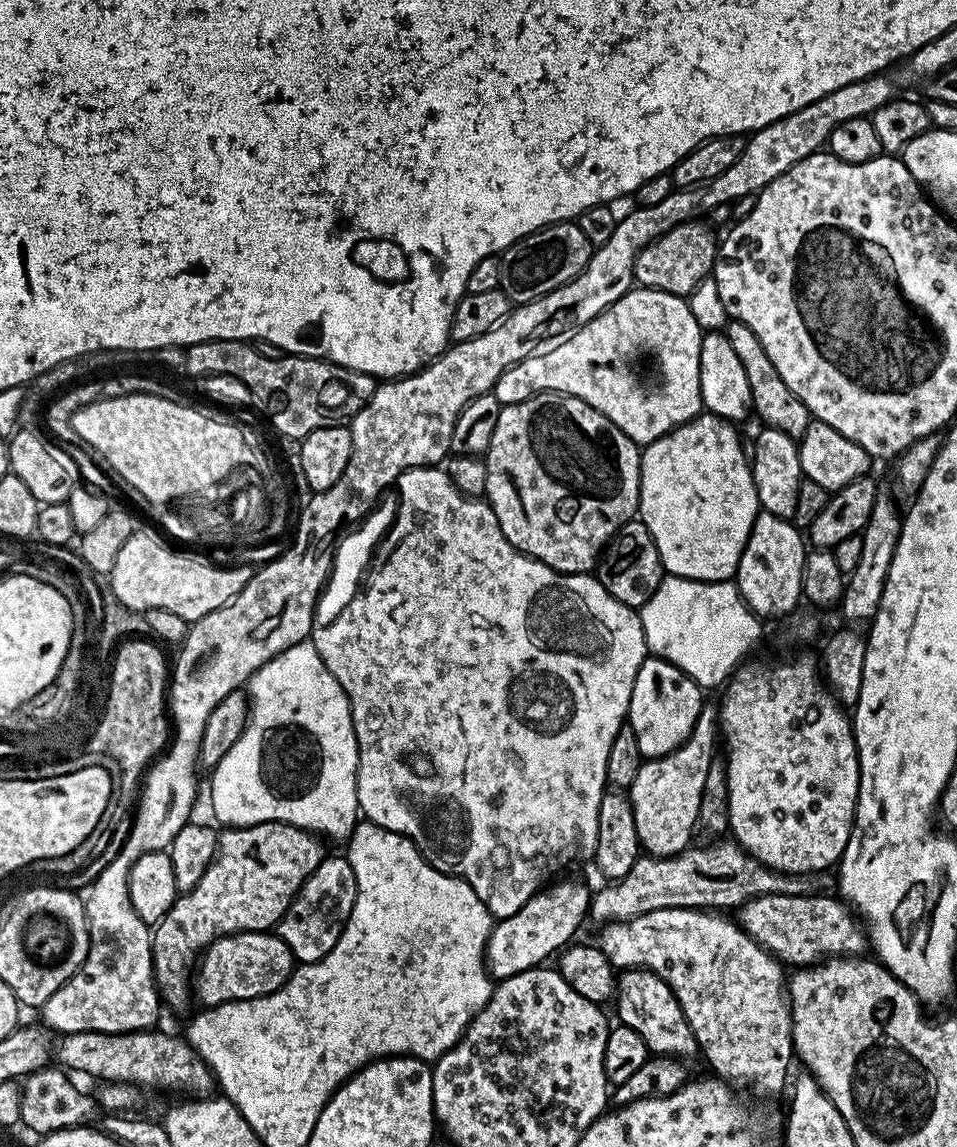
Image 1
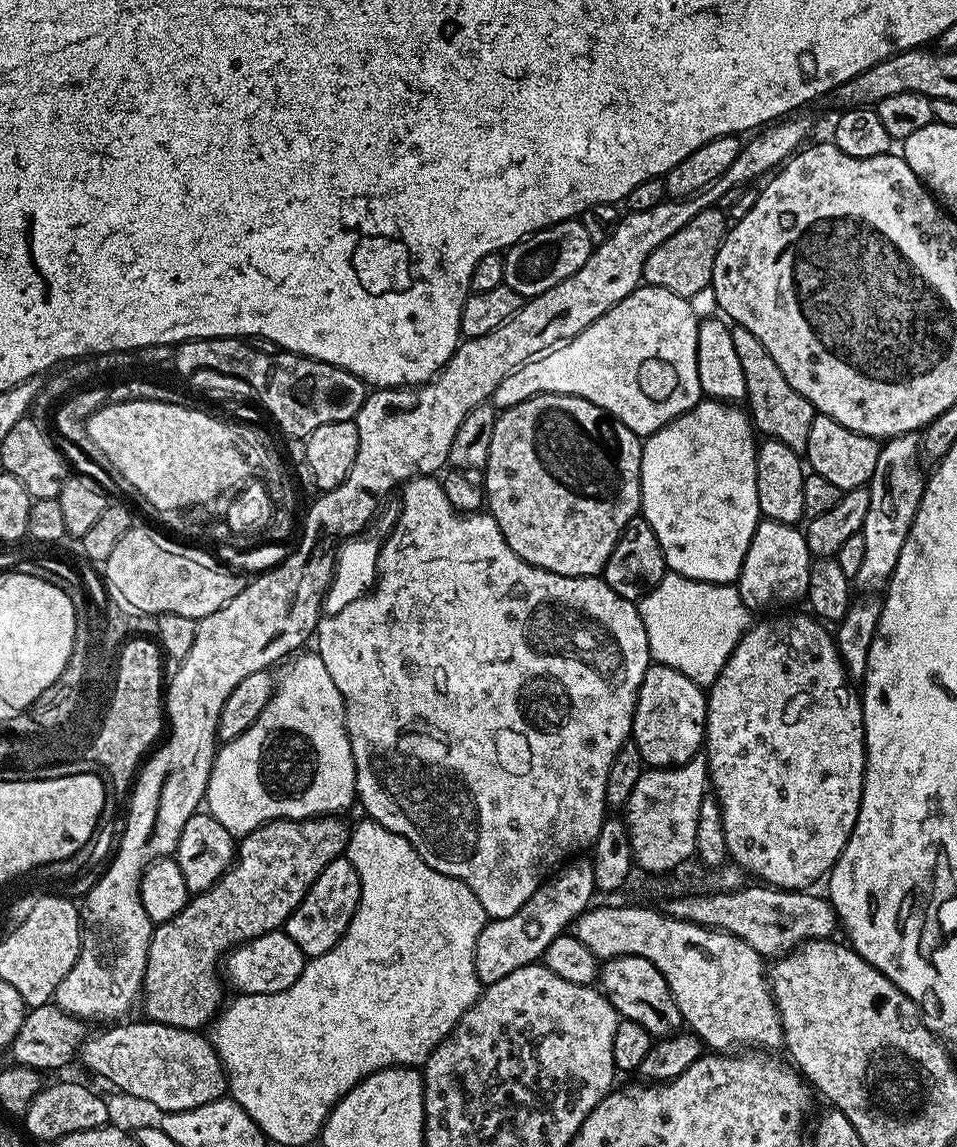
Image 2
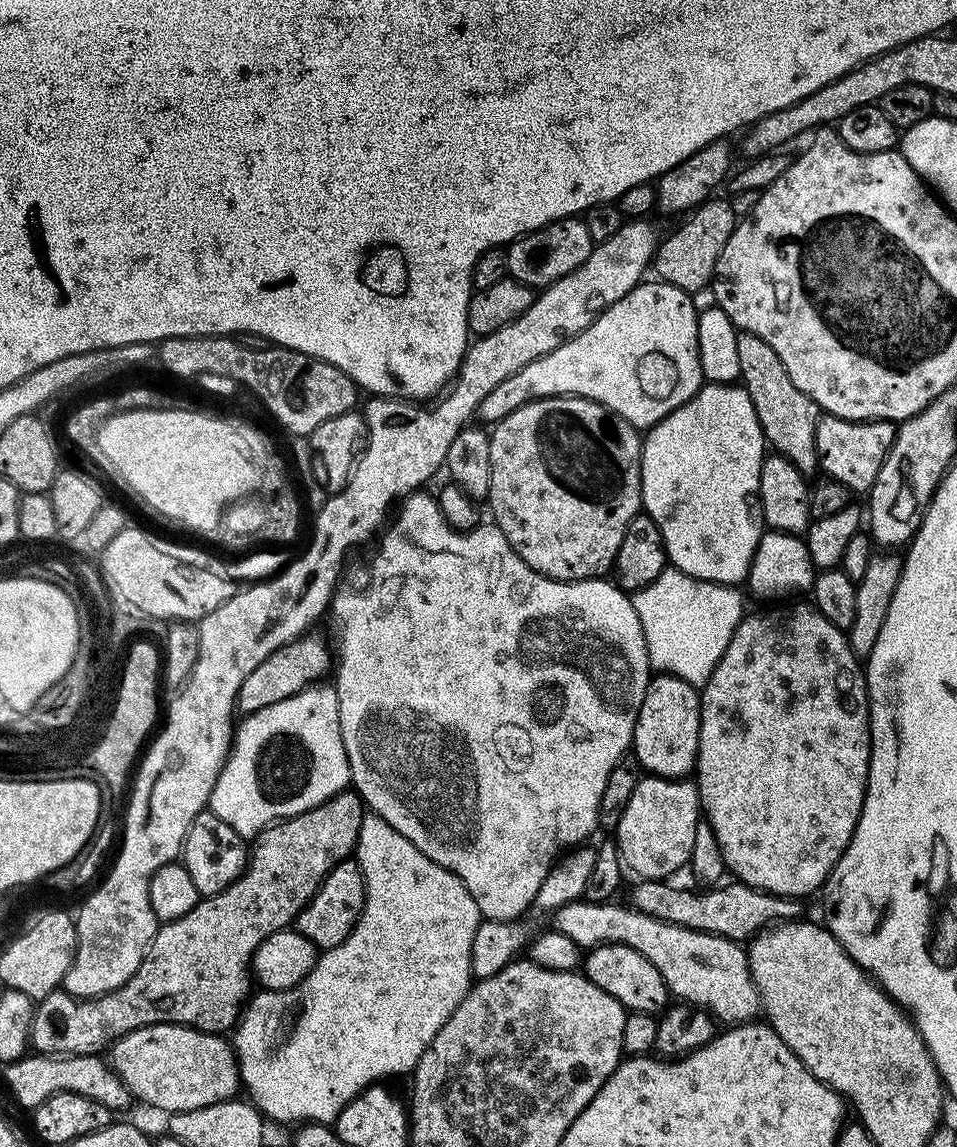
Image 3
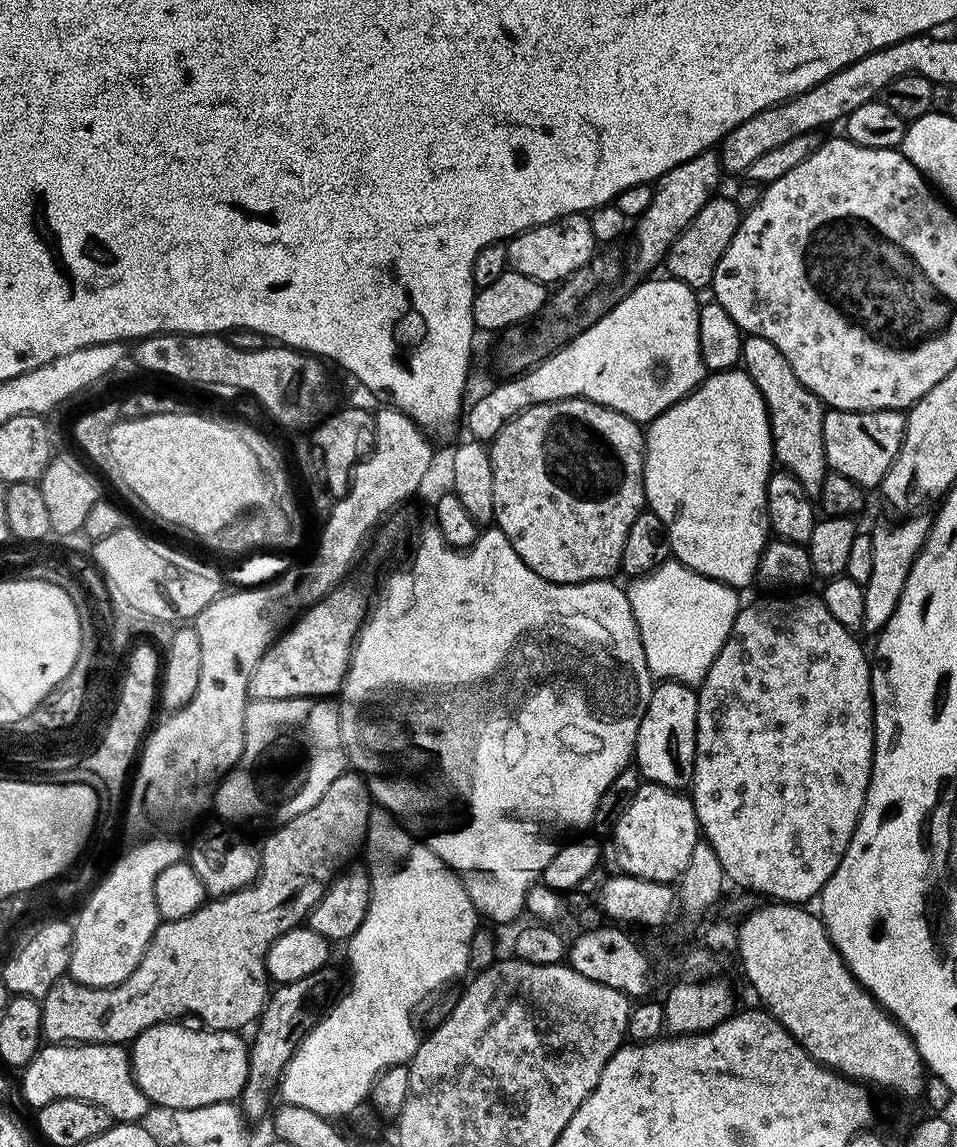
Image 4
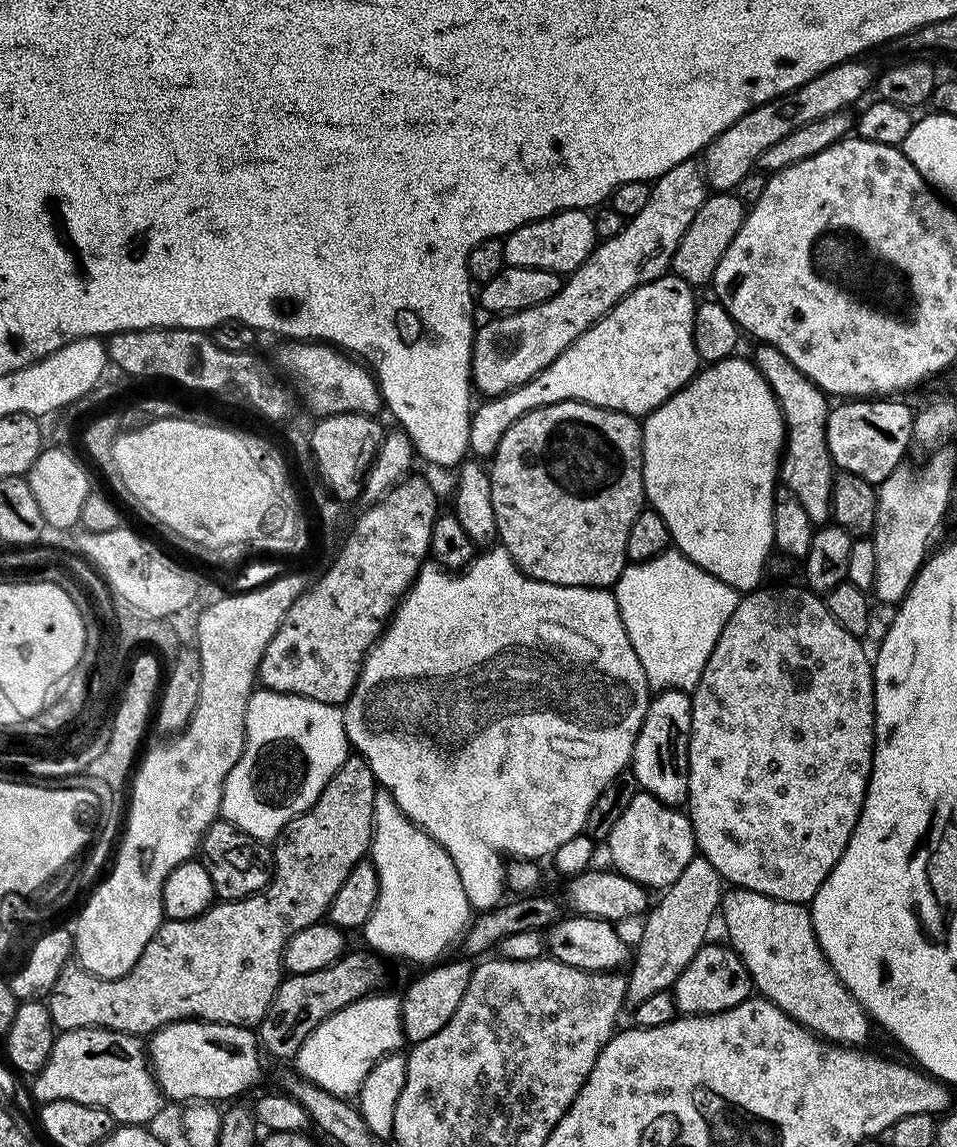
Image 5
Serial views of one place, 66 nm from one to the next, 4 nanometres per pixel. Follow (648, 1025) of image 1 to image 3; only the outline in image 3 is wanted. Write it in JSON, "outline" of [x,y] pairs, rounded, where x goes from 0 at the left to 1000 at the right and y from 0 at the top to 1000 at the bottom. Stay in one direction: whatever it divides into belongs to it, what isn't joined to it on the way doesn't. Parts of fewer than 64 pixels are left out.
{"outline":[[[626,823],[609,834],[608,847],[617,856],[621,856],[621,860],[646,870],[656,882],[674,882],[676,886],[685,886],[699,878],[700,866],[692,849],[688,849],[688,842],[658,825]]]}

